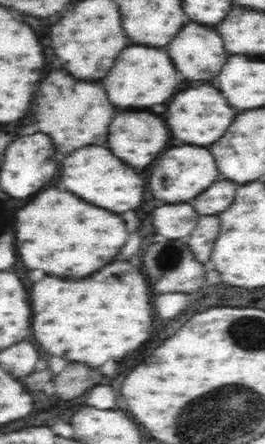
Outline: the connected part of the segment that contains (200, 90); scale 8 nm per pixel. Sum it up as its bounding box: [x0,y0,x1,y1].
[166,83,236,145]

